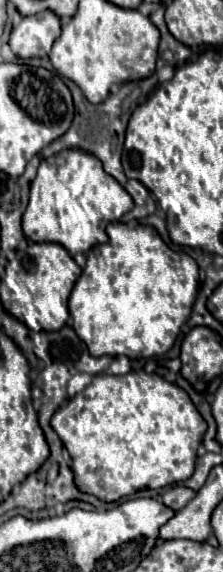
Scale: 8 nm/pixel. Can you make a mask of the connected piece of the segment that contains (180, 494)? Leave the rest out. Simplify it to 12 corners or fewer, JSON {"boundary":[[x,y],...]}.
{"boundary":[[174,486],[162,494],[162,502],[172,510],[182,510],[196,490]]}

